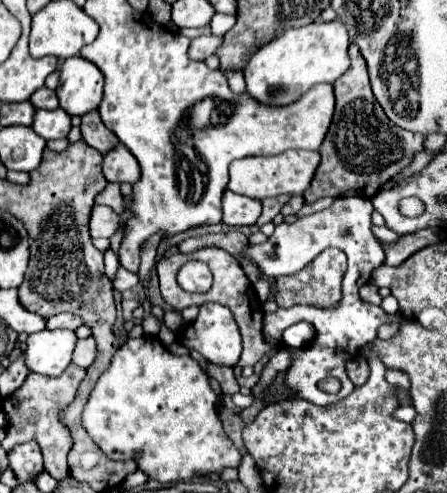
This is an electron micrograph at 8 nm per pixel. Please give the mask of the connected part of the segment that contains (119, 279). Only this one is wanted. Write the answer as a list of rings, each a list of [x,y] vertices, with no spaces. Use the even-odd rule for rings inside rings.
[[[122,266],[118,268],[118,272],[116,272],[114,280],[112,280],[112,286],[114,286],[114,290],[118,290],[118,292],[124,292],[124,290],[136,286],[136,284],[138,284],[138,274],[132,274],[132,272],[128,272],[128,270],[122,268]]]

